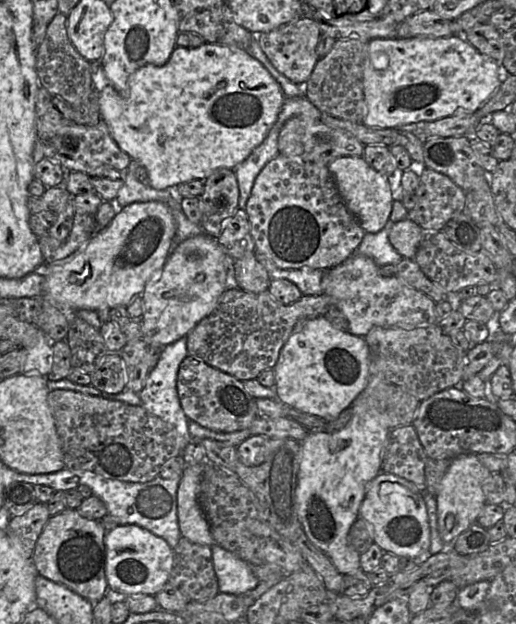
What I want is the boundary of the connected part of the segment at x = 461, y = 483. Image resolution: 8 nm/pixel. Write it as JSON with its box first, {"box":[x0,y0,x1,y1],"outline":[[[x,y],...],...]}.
{"box":[435,454,492,545],"outline":[[[464,454],[453,458],[441,480],[435,496],[437,502],[437,528],[442,541],[450,545],[457,536],[466,531],[477,519],[486,503],[483,486],[492,475],[478,459],[477,454]]]}

